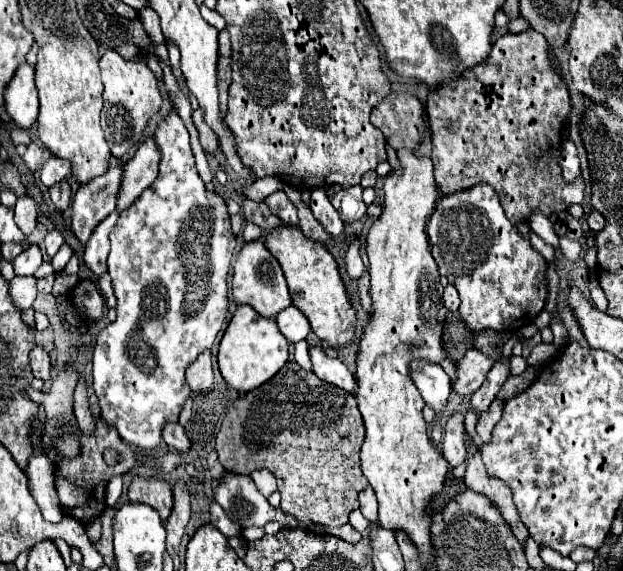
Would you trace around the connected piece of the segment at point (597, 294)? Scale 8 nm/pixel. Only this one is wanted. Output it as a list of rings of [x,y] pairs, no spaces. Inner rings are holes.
[[[591,282],[591,284],[589,284],[589,292],[591,292],[591,300],[593,300],[595,308],[599,308],[599,310],[605,312],[605,310],[607,310],[607,298],[605,298],[601,286],[599,286],[597,282]]]

